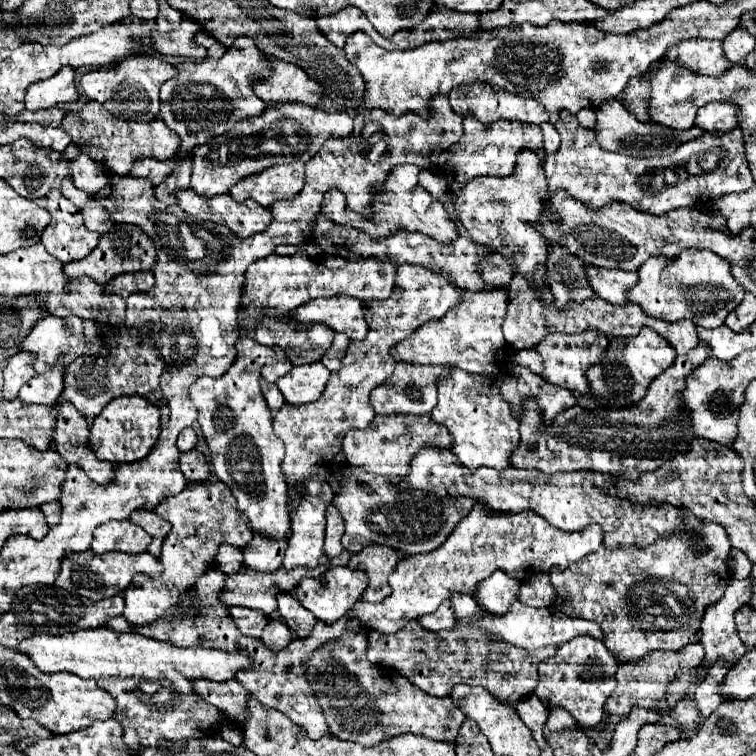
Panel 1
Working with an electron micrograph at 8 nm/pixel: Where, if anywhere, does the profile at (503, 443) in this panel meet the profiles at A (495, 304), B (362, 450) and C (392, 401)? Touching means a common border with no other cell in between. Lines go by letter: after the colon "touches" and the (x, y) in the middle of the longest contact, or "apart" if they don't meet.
A: touches (459, 368)
B: touches (449, 434)
C: touches (445, 375)

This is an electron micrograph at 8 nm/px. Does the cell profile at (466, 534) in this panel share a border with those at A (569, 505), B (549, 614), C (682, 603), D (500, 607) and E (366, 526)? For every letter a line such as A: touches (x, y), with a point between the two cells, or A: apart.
A: touches (511, 510)
B: touches (459, 592)
C: touches (575, 561)
D: touches (491, 573)
E: touches (445, 539)

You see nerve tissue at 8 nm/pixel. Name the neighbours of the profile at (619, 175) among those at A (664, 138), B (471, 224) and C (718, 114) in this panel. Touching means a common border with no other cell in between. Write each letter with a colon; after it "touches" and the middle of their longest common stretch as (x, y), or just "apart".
A: touches (632, 153)
B: touches (545, 176)
C: touches (721, 131)

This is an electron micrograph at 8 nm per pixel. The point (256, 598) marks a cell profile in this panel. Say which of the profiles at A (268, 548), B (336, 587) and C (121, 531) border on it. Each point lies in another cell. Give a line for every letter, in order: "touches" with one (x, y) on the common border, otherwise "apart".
A: touches (261, 570)
B: touches (301, 580)
C: apart

